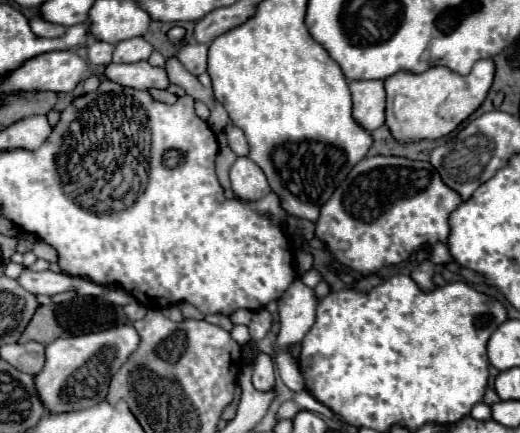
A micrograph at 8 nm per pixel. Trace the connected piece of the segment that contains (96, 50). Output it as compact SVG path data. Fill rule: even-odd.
M93 42L87 50L87 58L93 66L107 66L113 56L113 46L107 42Z

